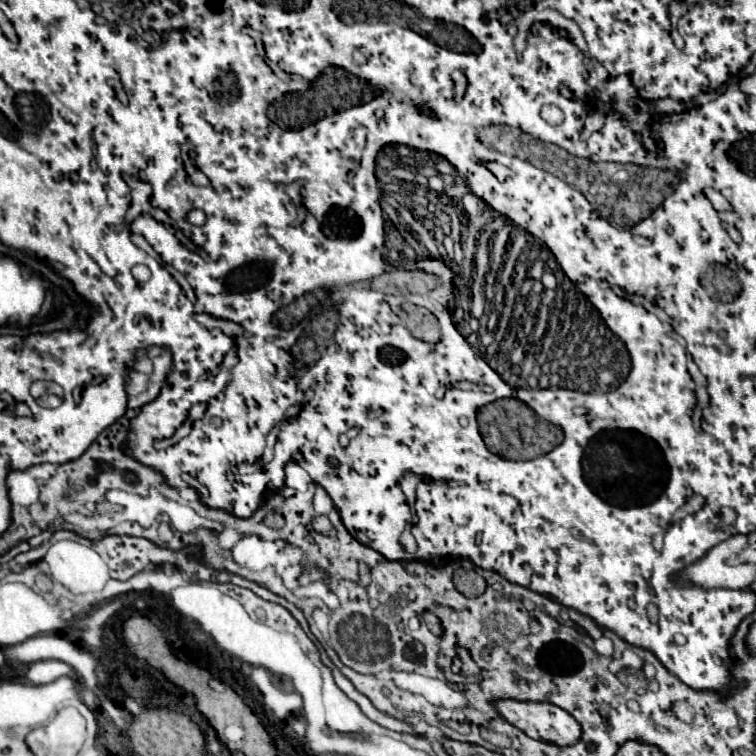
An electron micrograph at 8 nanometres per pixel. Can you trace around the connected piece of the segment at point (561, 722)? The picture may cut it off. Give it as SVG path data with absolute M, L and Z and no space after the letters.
M499 698L493 702L493 706L499 716L535 740L571 746L581 738L581 726L577 720L555 704Z

